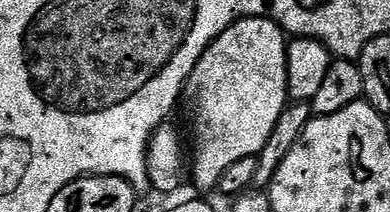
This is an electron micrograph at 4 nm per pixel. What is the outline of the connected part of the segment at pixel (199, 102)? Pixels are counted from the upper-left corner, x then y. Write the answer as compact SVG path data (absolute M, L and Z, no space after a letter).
M244 17L235 21L229 29L222 31L206 47L198 59L194 71L188 76L186 101L192 108L192 137L196 146L190 149L190 181L200 189L213 189L219 186L222 171L238 163L238 159L256 157L266 147L278 115L282 115L285 105L289 104L288 84L286 83L286 51L288 41L280 26L269 17Z

